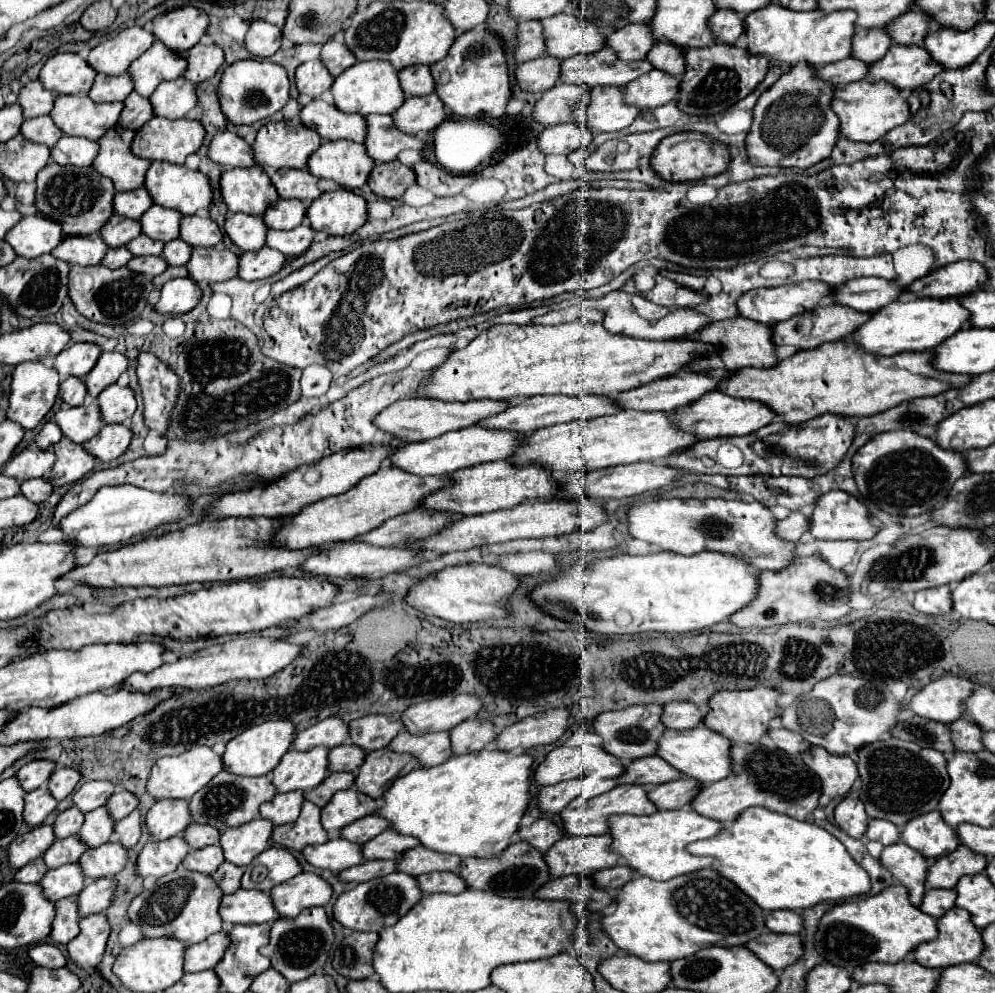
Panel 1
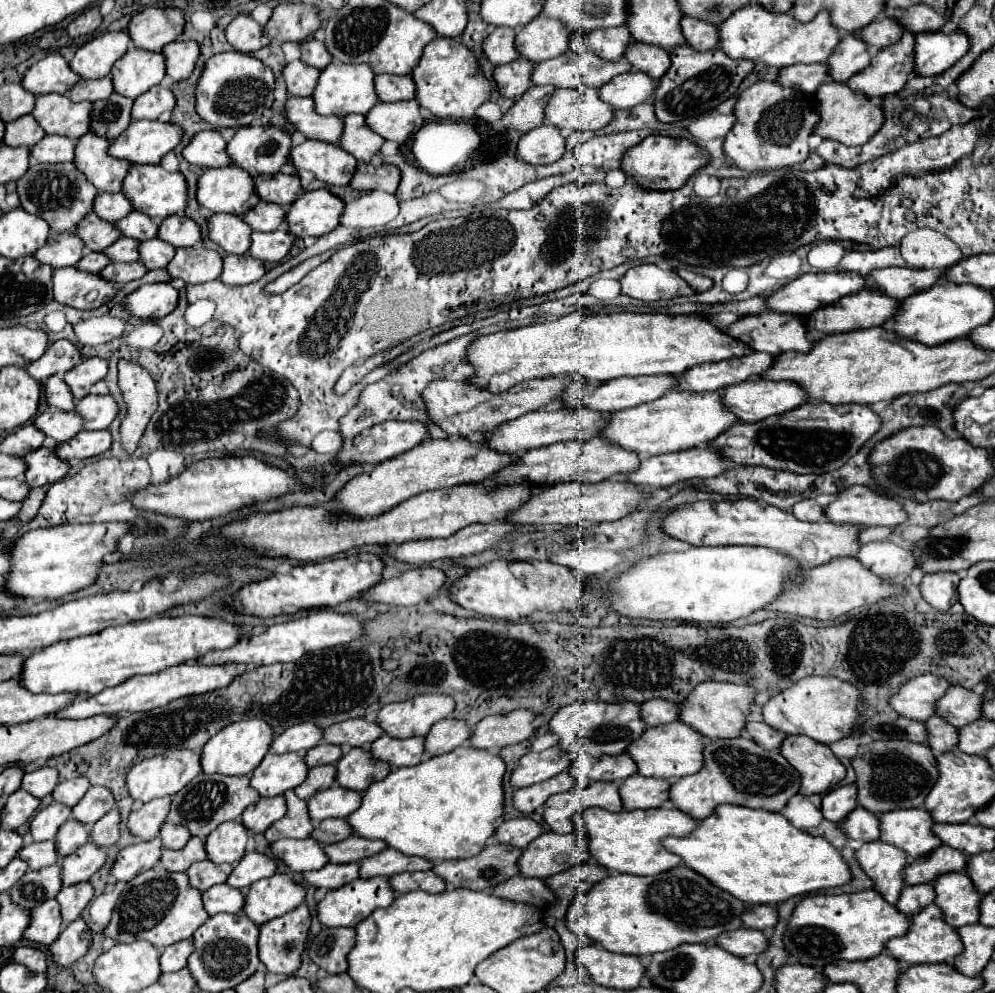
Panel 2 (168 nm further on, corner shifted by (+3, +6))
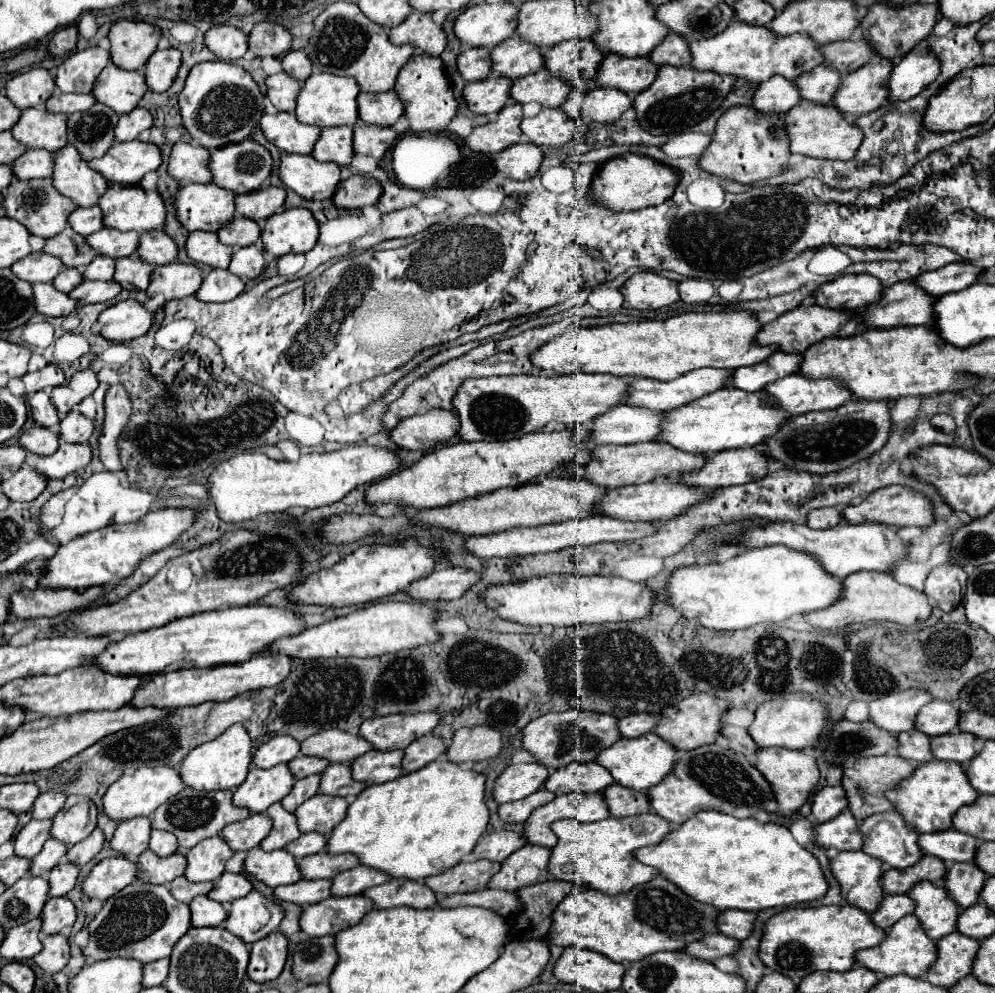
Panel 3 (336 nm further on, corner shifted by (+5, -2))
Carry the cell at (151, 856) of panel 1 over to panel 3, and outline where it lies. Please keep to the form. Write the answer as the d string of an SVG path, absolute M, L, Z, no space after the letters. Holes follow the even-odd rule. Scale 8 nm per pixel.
M112 857L100 861L90 875L82 883L82 893L90 899L106 901L114 897L120 889L130 885L136 879L136 863L128 861L126 857Z

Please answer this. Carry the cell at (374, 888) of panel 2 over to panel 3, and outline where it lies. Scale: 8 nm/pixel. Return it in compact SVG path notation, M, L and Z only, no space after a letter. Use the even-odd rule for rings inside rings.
M364 895L352 897L328 897L320 903L304 907L300 915L300 929L308 937L336 935L338 931L356 925L370 909L372 901Z

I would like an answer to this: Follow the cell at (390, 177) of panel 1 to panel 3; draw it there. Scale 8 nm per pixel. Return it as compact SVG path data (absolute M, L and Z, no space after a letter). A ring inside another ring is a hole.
M352 175L338 185L332 203L336 209L362 209L364 205L374 205L380 195L382 187L372 177Z

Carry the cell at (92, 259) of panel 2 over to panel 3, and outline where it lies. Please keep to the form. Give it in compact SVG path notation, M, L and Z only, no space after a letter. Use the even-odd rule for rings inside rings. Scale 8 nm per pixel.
M62 269L60 275L56 275L56 281L52 281L54 289L60 289L62 293L70 293L78 283L82 283L82 273L76 269Z

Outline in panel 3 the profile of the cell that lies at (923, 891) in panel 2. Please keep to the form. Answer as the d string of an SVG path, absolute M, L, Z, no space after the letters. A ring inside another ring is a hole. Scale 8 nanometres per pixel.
M886 895L878 909L874 913L870 913L870 919L876 927L880 929L888 929L892 927L898 919L902 919L904 915L910 915L914 909L914 903L910 897L904 897L904 895Z

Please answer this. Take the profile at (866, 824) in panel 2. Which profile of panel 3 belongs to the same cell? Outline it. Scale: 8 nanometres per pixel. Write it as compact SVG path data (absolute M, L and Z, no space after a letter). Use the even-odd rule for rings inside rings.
M844 809L832 821L826 821L816 827L814 843L822 849L836 849L836 851L854 851L862 847L858 831L858 821L852 817L848 809Z

